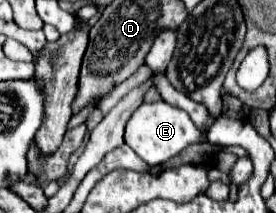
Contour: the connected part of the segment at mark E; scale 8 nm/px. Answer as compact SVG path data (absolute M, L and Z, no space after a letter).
M157 101L157 103L143 103L127 121L125 127L125 143L149 165L149 167L157 167L163 165L165 161L173 159L179 151L183 151L189 143L195 141L203 141L203 133L191 123L189 115L179 109L173 107L169 103Z

